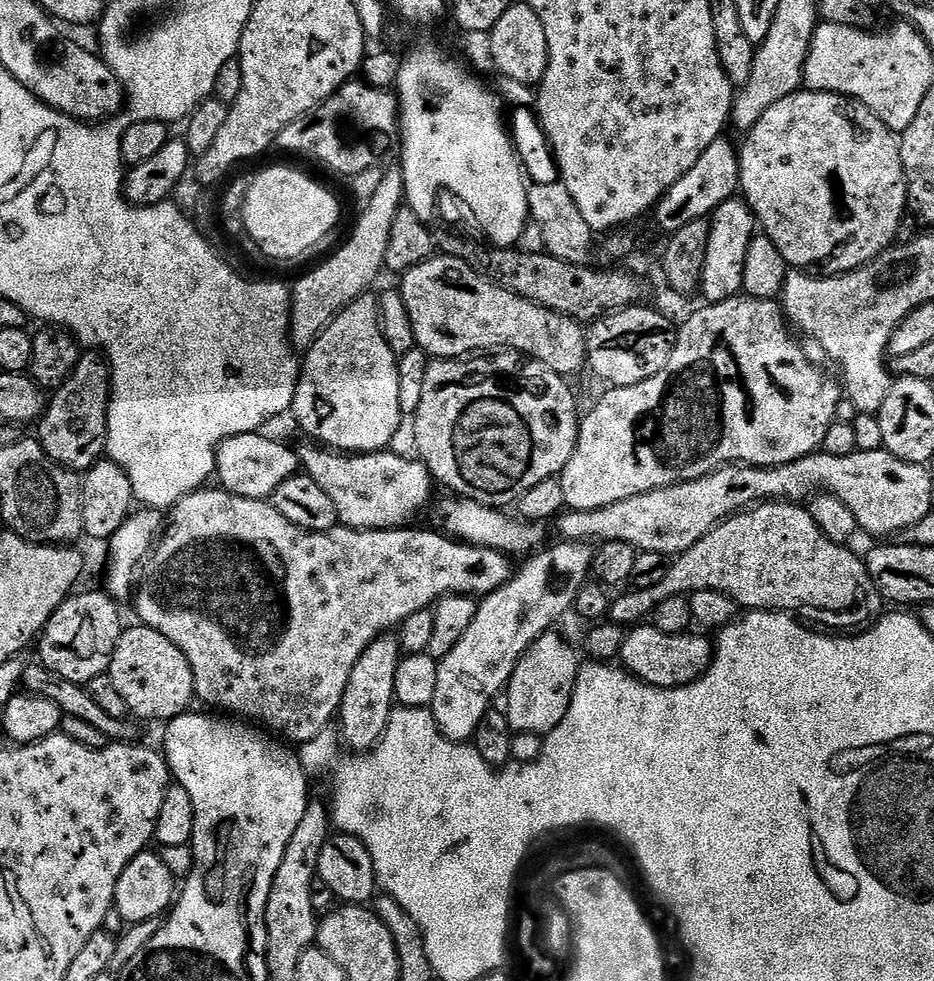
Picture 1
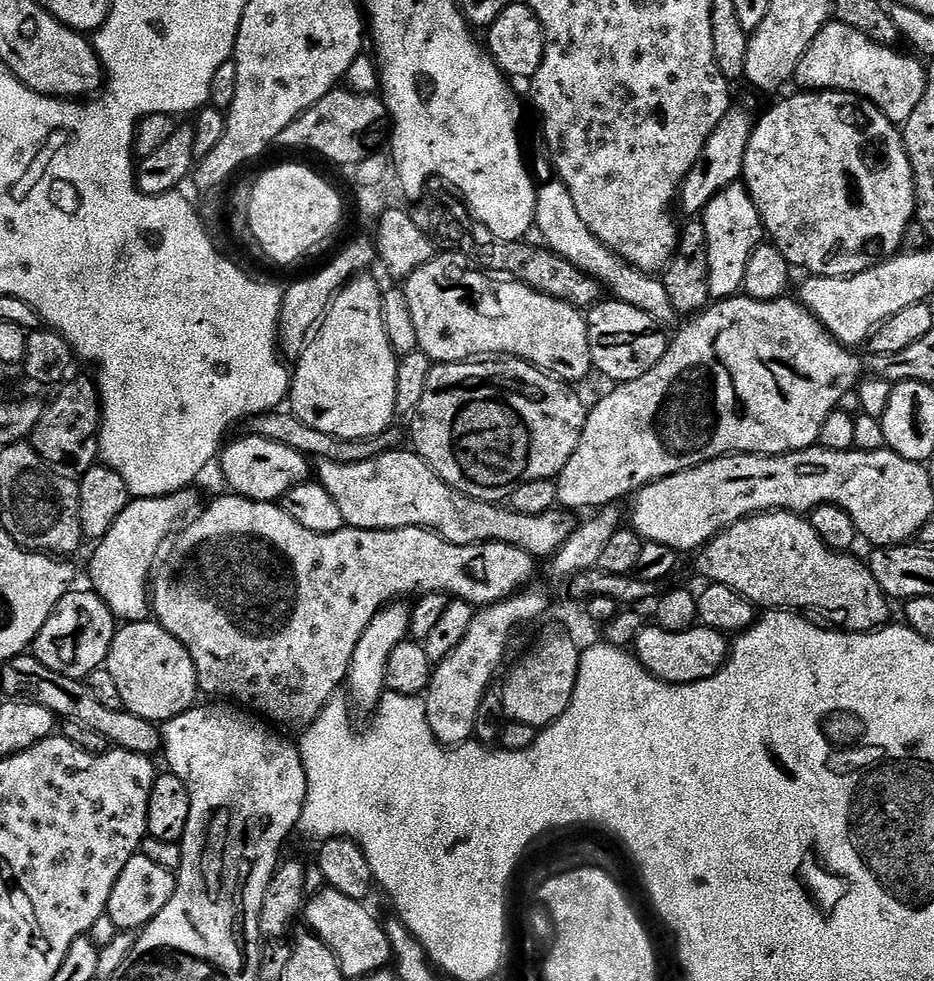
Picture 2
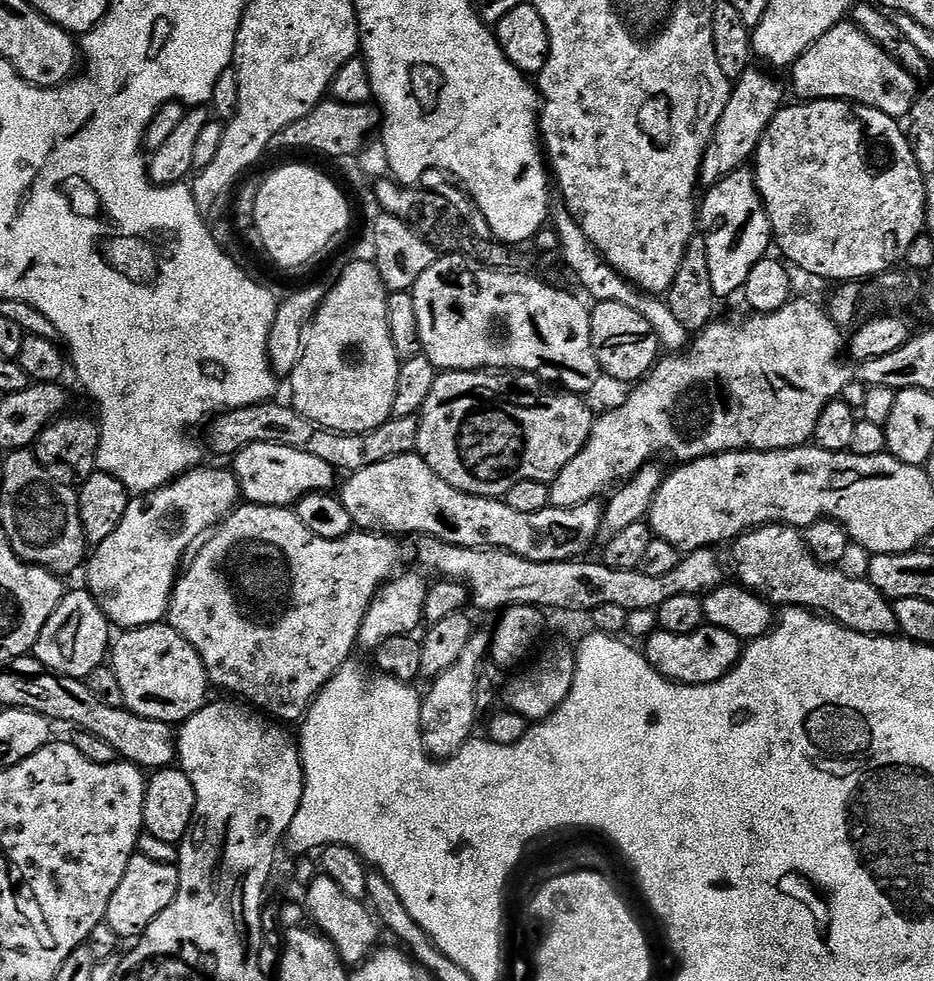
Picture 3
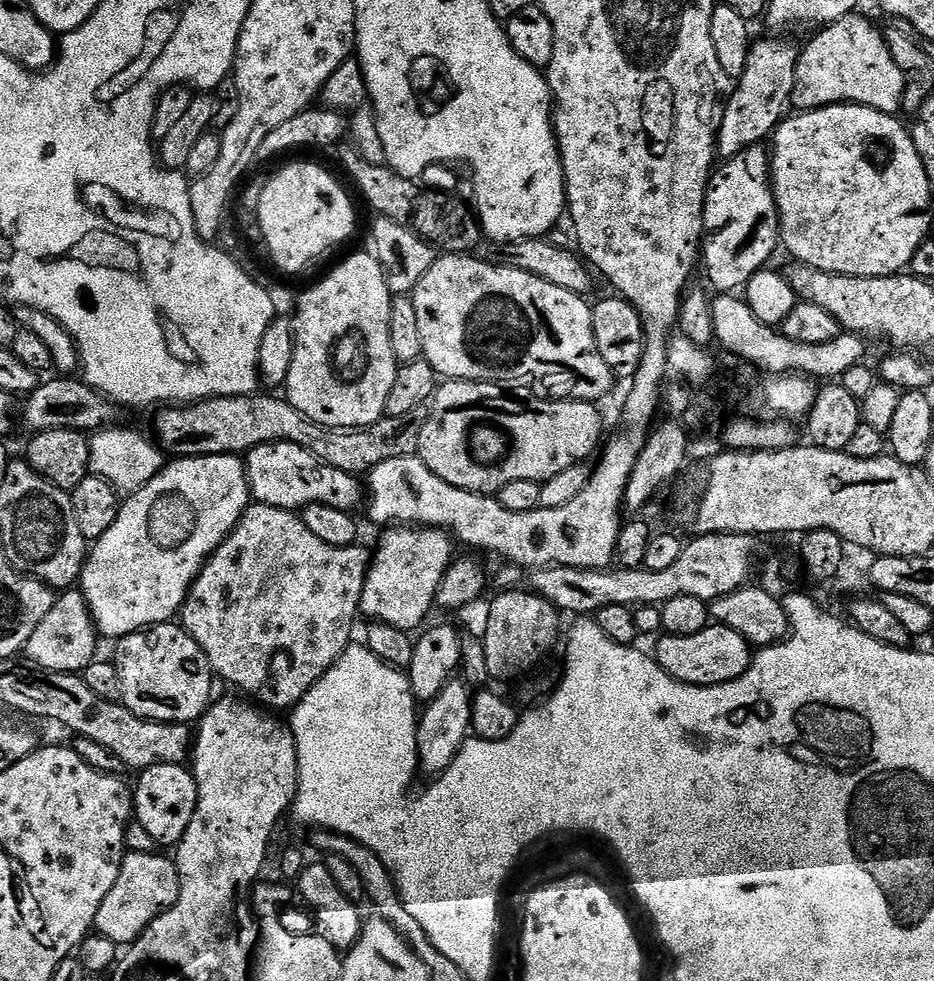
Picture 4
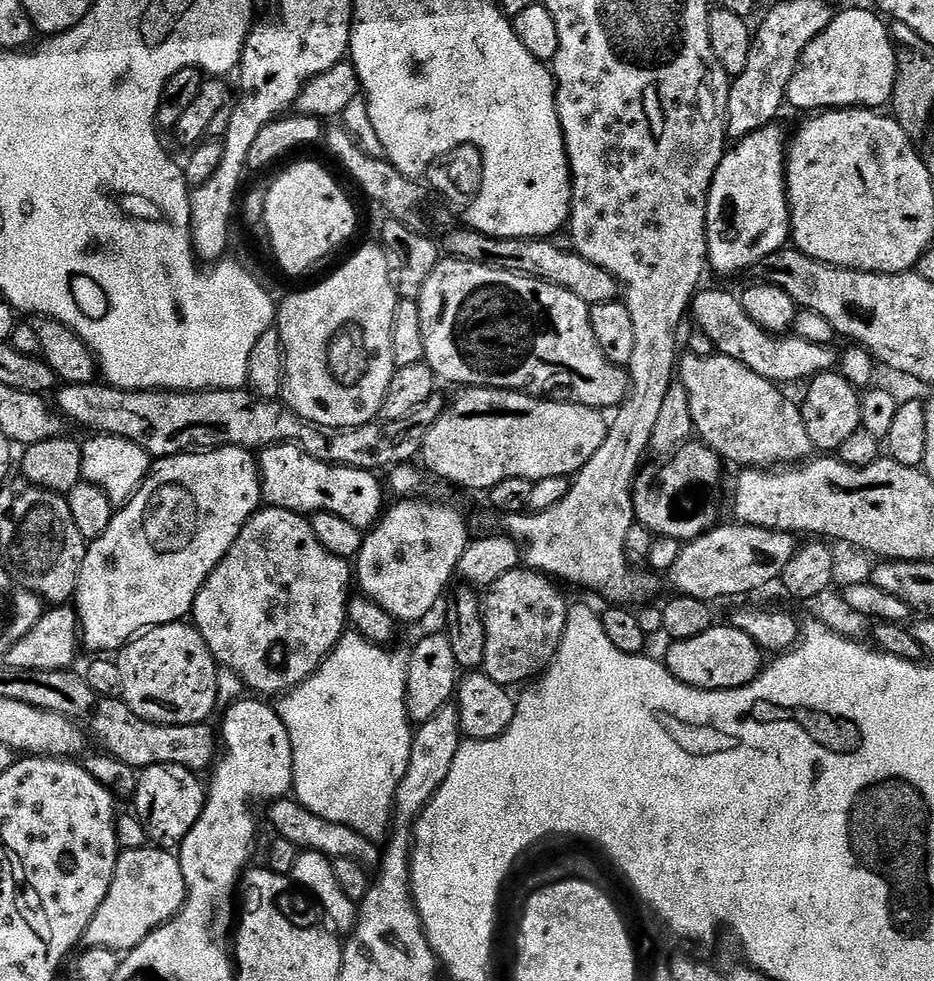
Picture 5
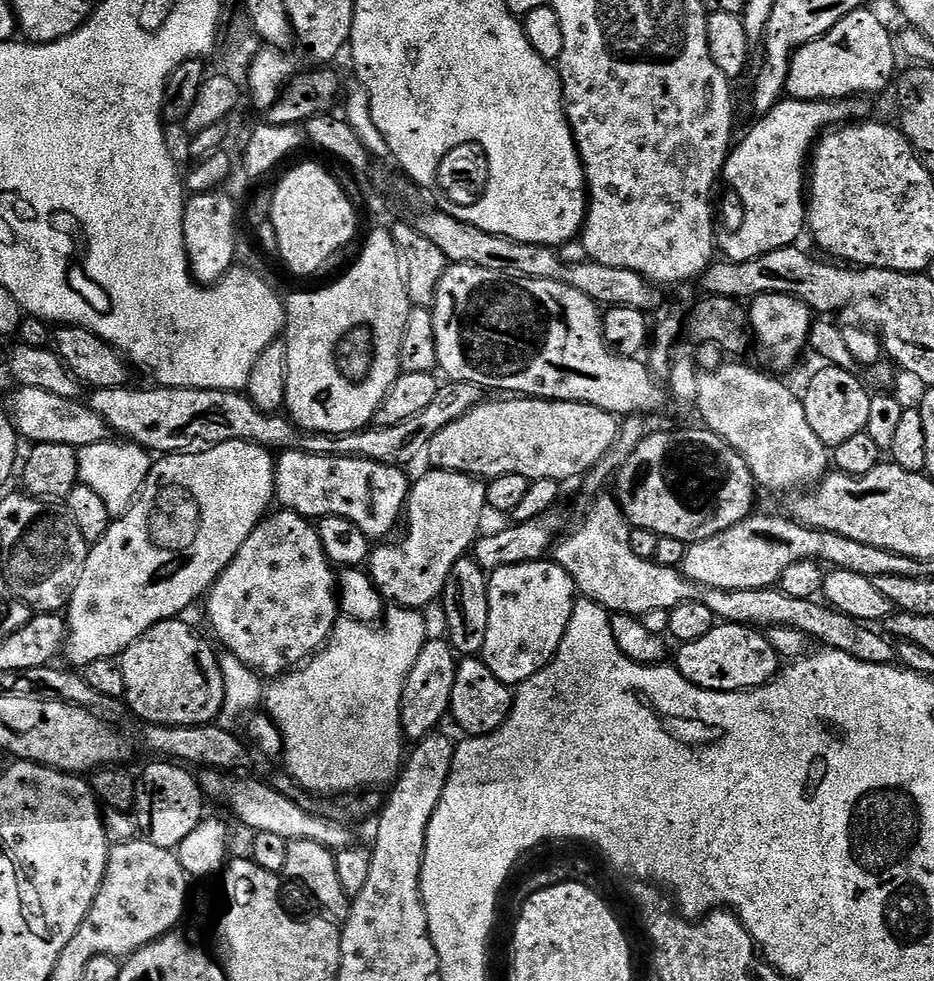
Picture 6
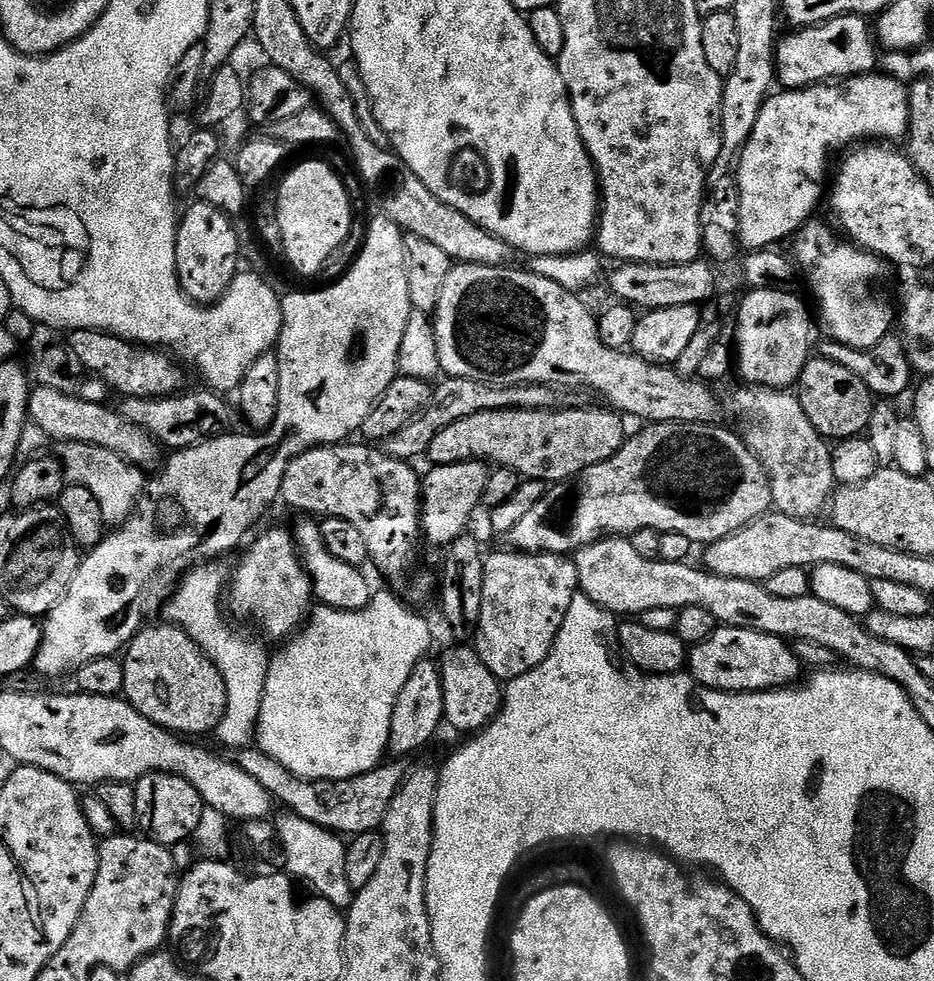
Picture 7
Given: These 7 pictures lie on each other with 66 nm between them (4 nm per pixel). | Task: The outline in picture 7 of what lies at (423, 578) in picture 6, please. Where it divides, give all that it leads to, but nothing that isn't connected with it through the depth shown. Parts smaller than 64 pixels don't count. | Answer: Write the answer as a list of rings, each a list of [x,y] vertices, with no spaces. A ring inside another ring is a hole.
[[[463,460],[457,464],[437,464],[429,469],[428,477],[425,475],[422,480],[422,536],[432,544],[449,546],[469,531],[468,523],[471,522],[476,507],[481,507],[490,468],[487,463],[478,460]]]

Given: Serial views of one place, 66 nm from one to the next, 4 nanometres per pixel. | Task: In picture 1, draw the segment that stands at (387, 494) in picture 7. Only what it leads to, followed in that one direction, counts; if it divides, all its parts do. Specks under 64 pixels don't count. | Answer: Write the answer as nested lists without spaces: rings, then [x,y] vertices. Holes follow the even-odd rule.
[[[247,432],[226,438],[216,449],[216,475],[219,487],[225,492],[254,498],[255,500],[268,500],[286,482],[286,478],[297,475],[301,471],[300,457],[297,449],[287,448],[276,440],[264,436],[260,432]]]

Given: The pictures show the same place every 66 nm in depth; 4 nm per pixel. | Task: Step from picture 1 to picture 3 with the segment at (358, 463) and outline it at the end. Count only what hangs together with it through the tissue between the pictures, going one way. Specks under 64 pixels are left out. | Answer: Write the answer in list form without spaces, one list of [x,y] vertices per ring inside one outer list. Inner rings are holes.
[[[419,454],[391,456],[386,458],[386,462],[378,462],[378,466],[366,466],[366,470],[351,473],[345,480],[348,481],[339,485],[338,495],[357,529],[377,534],[421,532],[421,537],[444,540],[463,548],[501,548],[510,554],[530,558],[530,562],[558,562],[583,557],[587,553],[584,551],[592,543],[597,543],[600,523],[604,520],[603,507],[596,500],[588,500],[573,508],[549,506],[538,514],[521,514],[518,510],[510,510],[510,506],[503,499],[454,490],[450,482],[442,482],[442,478],[438,478],[438,474],[434,474],[434,470],[426,466]]]

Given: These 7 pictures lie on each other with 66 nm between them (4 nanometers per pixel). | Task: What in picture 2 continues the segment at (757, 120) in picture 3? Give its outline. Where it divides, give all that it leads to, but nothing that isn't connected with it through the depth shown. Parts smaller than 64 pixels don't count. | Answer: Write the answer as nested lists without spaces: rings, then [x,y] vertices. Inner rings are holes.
[[[729,107],[728,113],[718,122],[718,126],[710,134],[706,146],[702,150],[700,159],[688,171],[688,177],[680,185],[678,193],[678,208],[696,218],[703,213],[704,207],[720,192],[725,192],[731,184],[737,183],[743,177],[746,162],[746,148],[750,146],[754,116],[744,108]]]

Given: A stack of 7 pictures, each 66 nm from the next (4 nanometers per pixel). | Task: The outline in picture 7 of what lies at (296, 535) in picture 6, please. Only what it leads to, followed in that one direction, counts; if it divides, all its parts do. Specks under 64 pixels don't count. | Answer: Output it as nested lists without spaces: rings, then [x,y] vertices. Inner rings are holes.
[[[272,528],[264,532],[252,545],[247,545],[248,553],[244,556],[236,572],[230,580],[230,600],[232,596],[232,612],[240,620],[253,620],[272,640],[284,642],[293,634],[301,631],[302,625],[309,619],[310,609],[314,604],[312,579],[301,560],[300,549],[296,537],[284,528]]]

